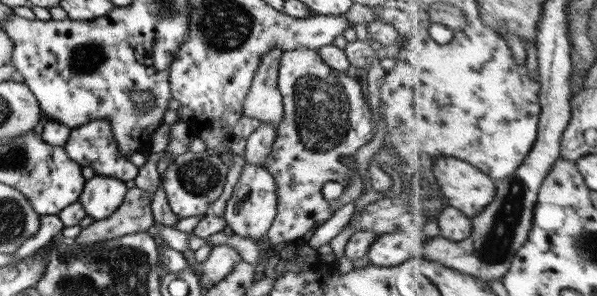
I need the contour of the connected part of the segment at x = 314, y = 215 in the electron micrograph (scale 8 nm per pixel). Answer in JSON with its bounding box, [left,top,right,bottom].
[262,49,375,250]

